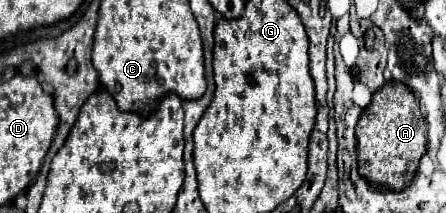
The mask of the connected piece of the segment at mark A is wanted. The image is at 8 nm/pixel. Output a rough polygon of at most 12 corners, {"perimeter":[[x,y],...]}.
{"perimeter":[[396,80],[356,126],[358,172],[404,190],[426,152],[426,122]]}

